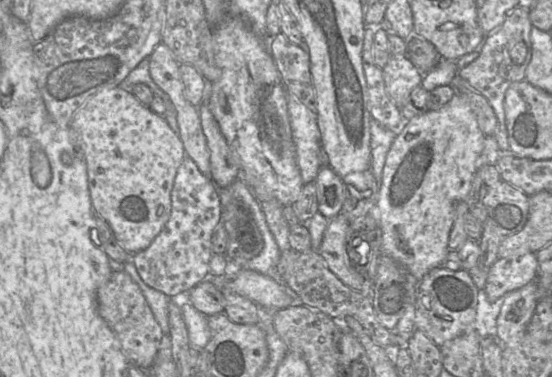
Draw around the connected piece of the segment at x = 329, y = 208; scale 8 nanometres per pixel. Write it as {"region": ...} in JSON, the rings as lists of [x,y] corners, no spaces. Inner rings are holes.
{"region":[[[328,165],[318,171],[316,180],[319,212],[327,219],[341,213],[345,200],[345,184],[343,179]]]}

